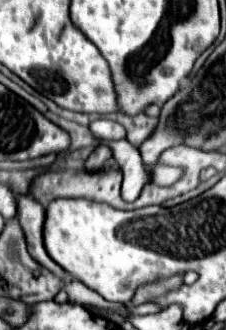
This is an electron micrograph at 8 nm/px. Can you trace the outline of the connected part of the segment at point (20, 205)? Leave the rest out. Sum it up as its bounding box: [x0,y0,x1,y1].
[17,196,69,282]

